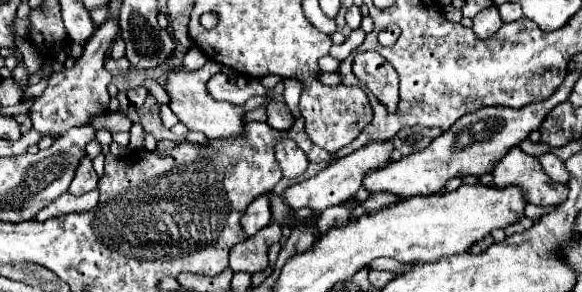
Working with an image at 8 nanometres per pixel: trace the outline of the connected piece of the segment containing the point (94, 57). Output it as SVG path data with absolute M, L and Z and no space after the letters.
M110 18L86 42L84 56L80 56L72 68L58 74L50 74L44 94L36 98L30 110L30 120L38 132L48 134L48 136L60 136L68 128L82 126L92 116L108 110L110 94L106 86L112 80L112 76L108 70L104 70L104 58L106 58L106 50L112 46L116 36L118 36L118 18Z

